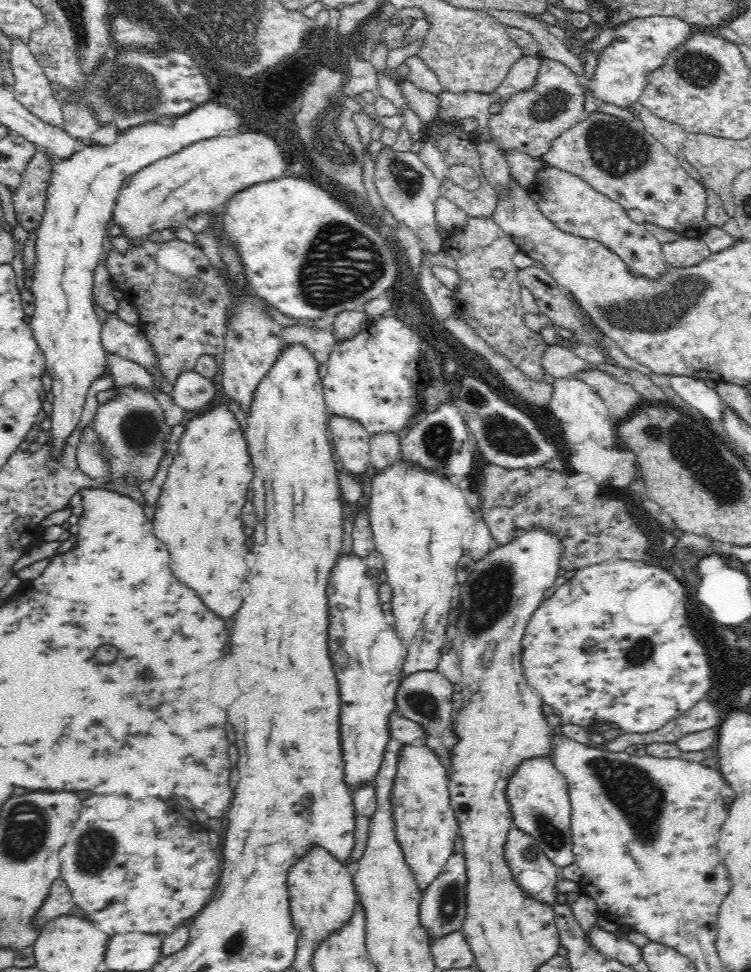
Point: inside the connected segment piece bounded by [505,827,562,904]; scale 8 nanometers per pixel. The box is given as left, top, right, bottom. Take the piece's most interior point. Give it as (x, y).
(534, 871)

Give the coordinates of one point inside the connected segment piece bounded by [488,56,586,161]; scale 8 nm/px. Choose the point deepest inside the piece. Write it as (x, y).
(530, 122)

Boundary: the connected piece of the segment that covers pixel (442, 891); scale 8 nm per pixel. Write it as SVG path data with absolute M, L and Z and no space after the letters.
M454 852L445 864L445 869L437 876L437 879L427 889L423 890L419 917L430 938L443 939L452 933L463 934L464 912L467 902L466 885L465 855Z

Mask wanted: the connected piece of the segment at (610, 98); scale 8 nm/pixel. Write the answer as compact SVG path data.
M650 15L648 18L635 18L611 30L612 42L599 52L598 64L592 78L586 81L588 92L597 104L608 103L622 108L631 108L639 102L639 98L647 85L647 76L665 63L666 57L693 33L693 26L676 16Z

